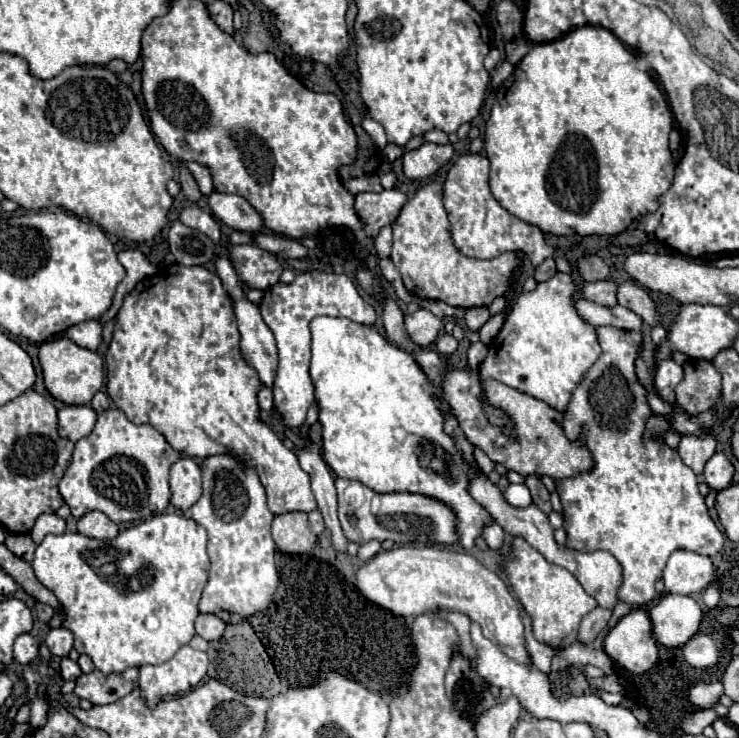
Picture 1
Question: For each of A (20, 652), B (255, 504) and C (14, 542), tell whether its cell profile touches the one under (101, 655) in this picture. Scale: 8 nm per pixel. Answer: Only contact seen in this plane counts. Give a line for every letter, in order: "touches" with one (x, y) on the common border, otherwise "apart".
A: apart
B: touches (207, 555)
C: touches (33, 553)

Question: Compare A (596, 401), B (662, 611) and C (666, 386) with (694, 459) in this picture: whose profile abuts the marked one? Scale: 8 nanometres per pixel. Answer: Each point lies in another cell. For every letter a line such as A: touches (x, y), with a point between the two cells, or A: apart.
A: touches (685, 464)
B: apart
C: apart

